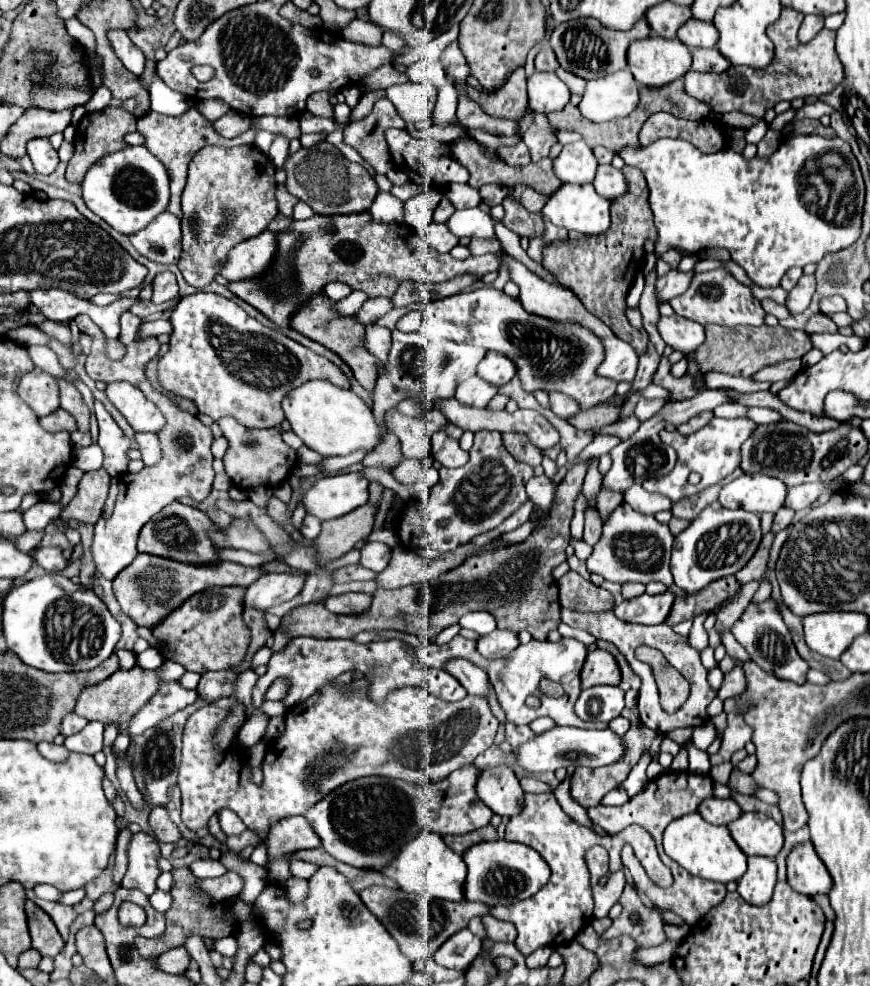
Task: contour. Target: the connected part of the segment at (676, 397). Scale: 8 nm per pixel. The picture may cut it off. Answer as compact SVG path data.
M667 358L661 360L659 368L657 368L657 374L655 374L655 384L663 386L667 392L669 392L669 400L671 402L683 402L683 400L689 400L693 398L701 386L705 386L705 378L701 378L701 382L693 376L693 374L685 374L681 378L673 378L669 374L669 368L671 368L671 362Z

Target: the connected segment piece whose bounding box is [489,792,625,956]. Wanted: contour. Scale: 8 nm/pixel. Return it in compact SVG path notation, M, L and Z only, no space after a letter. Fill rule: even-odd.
M551 792L545 794L525 794L523 798L523 808L519 814L511 816L507 830L505 830L505 840L521 842L525 846L531 846L537 850L543 860L551 868L551 878L549 882L531 898L523 902L515 902L511 906L493 906L489 914L497 920L507 920L515 924L517 928L517 938L515 946L523 956L529 956L535 948L543 948L547 944L551 946L563 946L571 942L579 930L583 930L591 918L593 918L593 900L591 900L591 888L589 888L589 872L583 854L593 848L595 844L607 848L609 852L609 868L611 870L622 869L621 848L625 844L623 834L599 834L591 828L585 828L577 824L571 816L567 816L557 798Z

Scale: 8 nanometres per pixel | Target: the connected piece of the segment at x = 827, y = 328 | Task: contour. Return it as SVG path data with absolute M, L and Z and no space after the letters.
M819 312L819 314L811 316L811 320L805 326L805 332L807 334L815 334L815 332L831 332L831 334L835 334L837 326L833 324L833 320L829 316L825 316L825 314Z

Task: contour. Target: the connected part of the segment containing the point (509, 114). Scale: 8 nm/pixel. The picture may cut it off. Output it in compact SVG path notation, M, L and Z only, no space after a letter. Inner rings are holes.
M517 68L511 78L507 80L507 84L497 92L491 94L491 90L483 88L475 76L467 76L467 84L471 88L467 88L467 94L489 114L489 116L497 116L497 118L511 118L511 120L521 120L525 116L527 110L527 88L525 88L525 68ZM473 88L481 90L483 94L491 94L491 96L483 96L479 92L475 92Z

